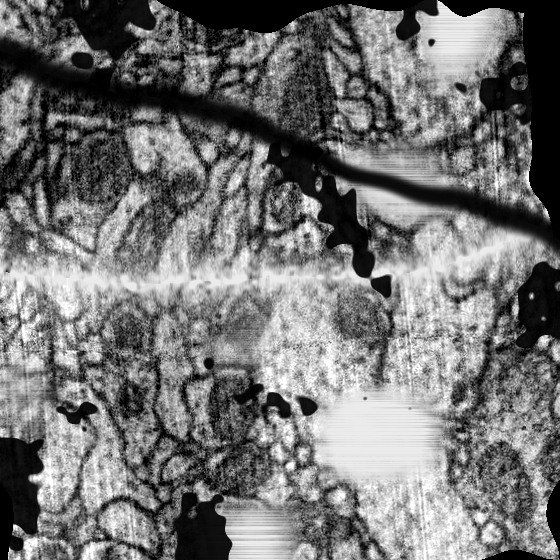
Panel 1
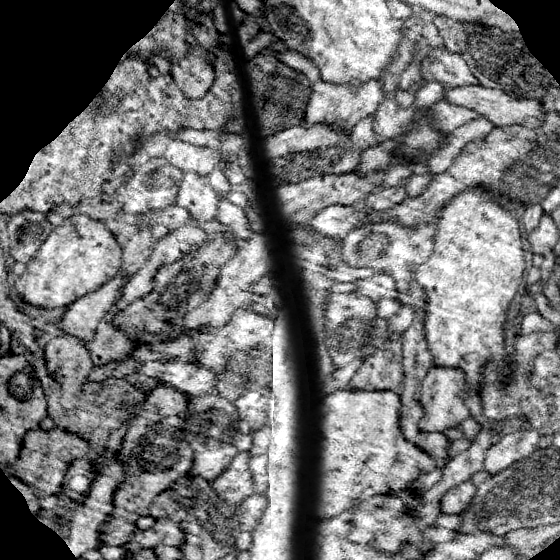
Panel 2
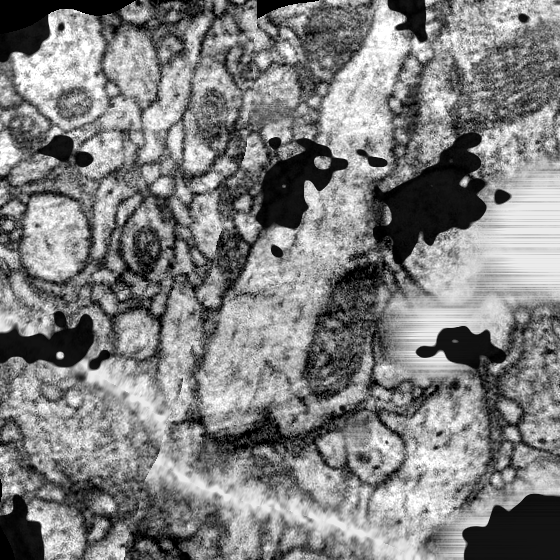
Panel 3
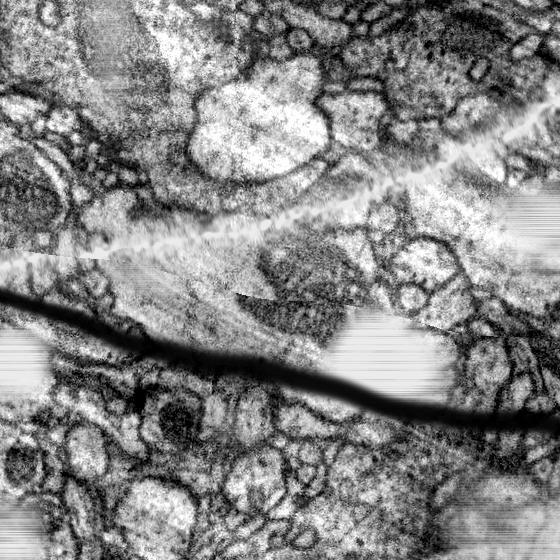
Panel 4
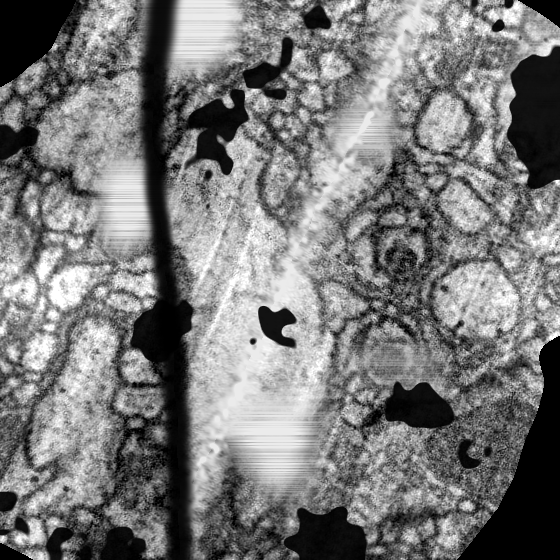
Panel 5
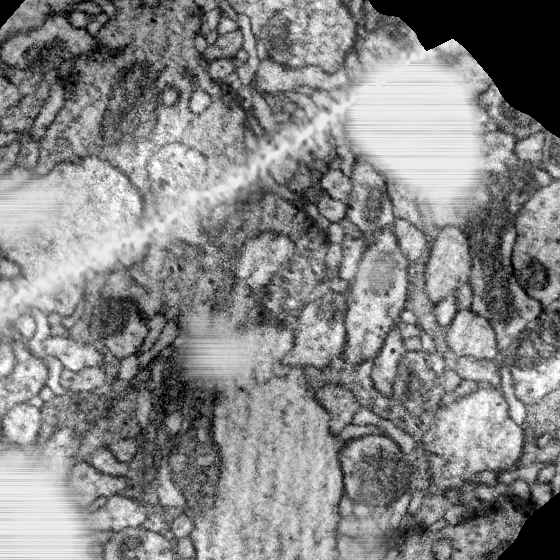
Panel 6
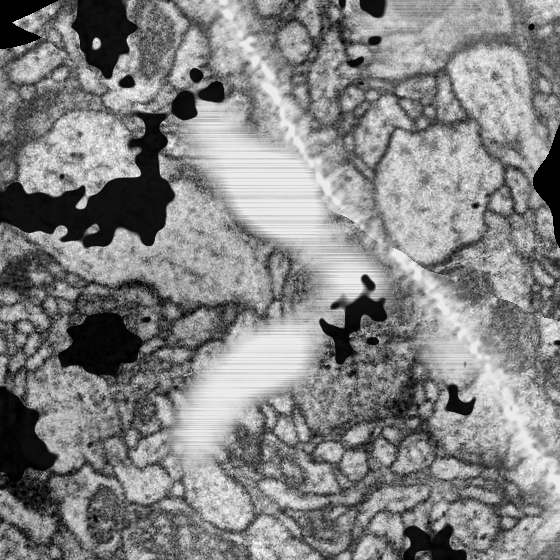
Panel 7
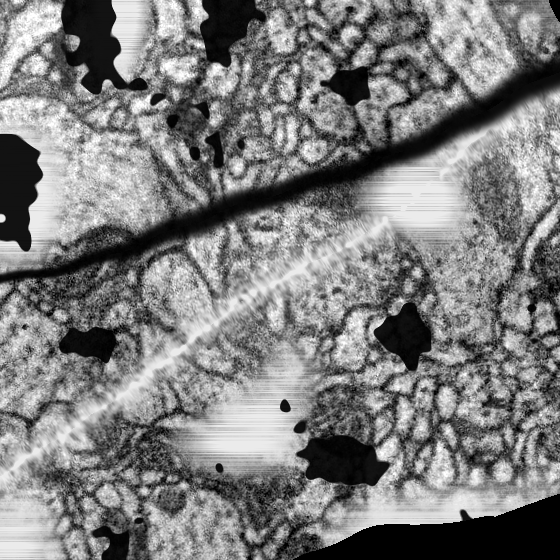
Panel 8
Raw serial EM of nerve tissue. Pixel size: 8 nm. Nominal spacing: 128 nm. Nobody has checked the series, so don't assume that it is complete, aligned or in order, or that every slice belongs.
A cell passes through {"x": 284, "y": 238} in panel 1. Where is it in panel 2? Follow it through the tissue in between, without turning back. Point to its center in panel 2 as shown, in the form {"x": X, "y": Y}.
{"x": 376, "y": 287}

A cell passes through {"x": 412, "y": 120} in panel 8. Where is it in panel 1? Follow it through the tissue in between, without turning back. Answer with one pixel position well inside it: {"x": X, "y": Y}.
{"x": 437, "y": 350}

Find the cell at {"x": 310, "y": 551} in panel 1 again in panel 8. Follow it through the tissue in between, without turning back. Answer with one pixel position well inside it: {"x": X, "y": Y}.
{"x": 411, "y": 490}

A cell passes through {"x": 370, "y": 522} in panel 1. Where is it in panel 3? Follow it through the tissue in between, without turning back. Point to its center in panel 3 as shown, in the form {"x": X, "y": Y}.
{"x": 293, "y": 345}

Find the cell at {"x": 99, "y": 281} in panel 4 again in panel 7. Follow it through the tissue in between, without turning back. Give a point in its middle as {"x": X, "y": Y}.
{"x": 384, "y": 453}

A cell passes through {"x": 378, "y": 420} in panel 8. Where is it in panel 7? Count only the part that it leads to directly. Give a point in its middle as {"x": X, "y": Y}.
{"x": 370, "y": 547}

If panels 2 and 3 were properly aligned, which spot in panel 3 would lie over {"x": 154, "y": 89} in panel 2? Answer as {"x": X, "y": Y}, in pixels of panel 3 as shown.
{"x": 14, "y": 403}

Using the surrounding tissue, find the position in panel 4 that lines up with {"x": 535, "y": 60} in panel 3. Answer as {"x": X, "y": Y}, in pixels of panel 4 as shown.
{"x": 93, "y": 5}

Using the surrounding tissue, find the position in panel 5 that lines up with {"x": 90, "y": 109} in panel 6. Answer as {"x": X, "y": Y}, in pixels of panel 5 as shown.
{"x": 113, "y": 22}

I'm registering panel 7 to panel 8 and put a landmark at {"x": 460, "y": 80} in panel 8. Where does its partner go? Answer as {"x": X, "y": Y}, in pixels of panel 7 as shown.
{"x": 461, "y": 101}

